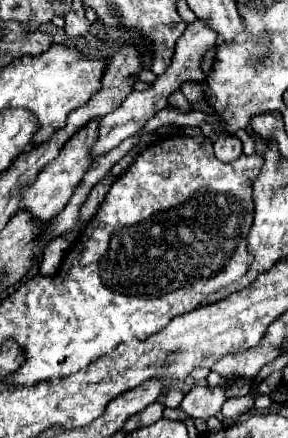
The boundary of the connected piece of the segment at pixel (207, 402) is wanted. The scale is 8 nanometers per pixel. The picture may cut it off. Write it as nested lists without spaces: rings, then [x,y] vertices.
[[[195,386],[181,402],[183,410],[193,416],[193,418],[201,418],[201,420],[209,420],[211,416],[221,412],[221,406],[225,402],[225,392],[223,388],[215,386]]]

